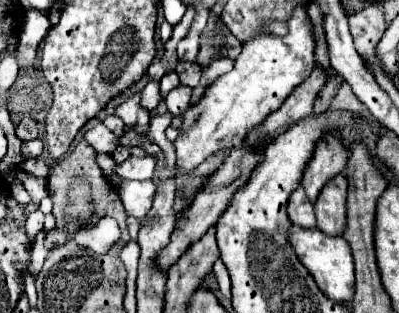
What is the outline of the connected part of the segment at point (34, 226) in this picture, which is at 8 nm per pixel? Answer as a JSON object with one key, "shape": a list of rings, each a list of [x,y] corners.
{"shape":[[[40,210],[32,212],[28,218],[26,218],[26,238],[30,244],[36,242],[36,236],[38,232],[42,230],[42,224],[44,224],[44,214]]]}

